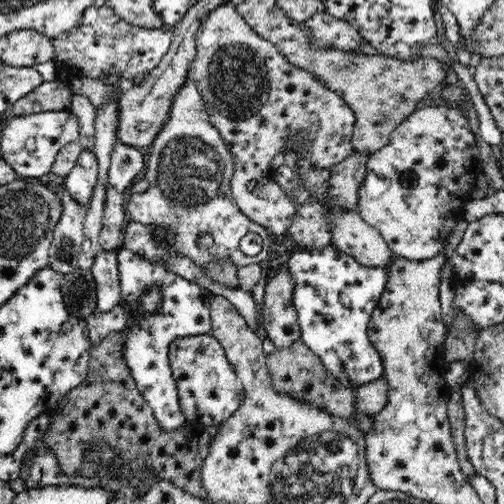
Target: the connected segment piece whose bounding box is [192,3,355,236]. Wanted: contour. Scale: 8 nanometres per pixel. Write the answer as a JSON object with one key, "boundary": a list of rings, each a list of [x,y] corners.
{"boundary":[[[230,3],[211,10],[203,21],[197,35],[197,55],[192,65],[192,76],[203,98],[209,121],[233,153],[232,162],[236,168],[230,188],[237,206],[254,224],[259,224],[278,236],[287,234],[298,209],[296,202],[288,197],[286,189],[274,180],[274,156],[292,149],[302,155],[301,158],[312,168],[330,170],[335,164],[354,154],[352,131],[355,116],[352,109],[335,92],[324,88],[312,74],[292,67],[274,44],[252,31]]]}

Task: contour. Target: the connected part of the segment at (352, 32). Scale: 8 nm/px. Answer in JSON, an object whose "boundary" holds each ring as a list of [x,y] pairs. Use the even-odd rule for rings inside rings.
{"boundary":[[[318,12],[306,20],[305,24],[313,31],[313,42],[317,48],[334,46],[339,50],[353,50],[364,44],[364,39],[360,37],[356,28],[346,20],[335,18],[326,12]]]}

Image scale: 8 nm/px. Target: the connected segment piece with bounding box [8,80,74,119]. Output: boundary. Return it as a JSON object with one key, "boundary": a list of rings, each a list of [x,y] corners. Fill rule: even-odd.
{"boundary":[[[53,81],[53,82],[42,82],[33,88],[26,96],[19,98],[9,109],[12,110],[11,114],[8,116],[8,119],[12,115],[25,115],[32,114],[37,112],[44,112],[49,110],[62,110],[68,108],[71,103],[71,98],[73,93],[64,83]]]}

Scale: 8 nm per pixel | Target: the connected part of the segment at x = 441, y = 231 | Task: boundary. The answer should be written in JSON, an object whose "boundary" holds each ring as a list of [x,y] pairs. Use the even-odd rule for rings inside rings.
{"boundary":[[[444,104],[416,109],[391,132],[389,144],[366,159],[366,174],[358,192],[356,210],[384,237],[397,257],[430,260],[443,252],[447,236],[462,217],[472,185],[483,172],[480,155],[468,119],[459,108]]]}

